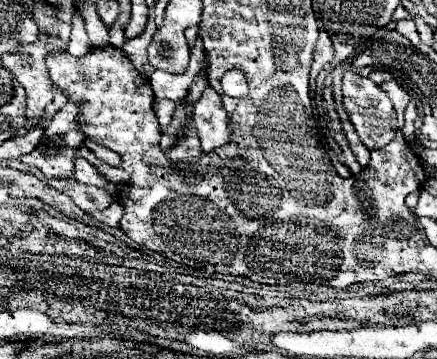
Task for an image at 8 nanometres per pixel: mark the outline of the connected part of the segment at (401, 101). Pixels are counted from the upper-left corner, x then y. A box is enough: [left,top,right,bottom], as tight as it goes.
[382,82,411,128]

